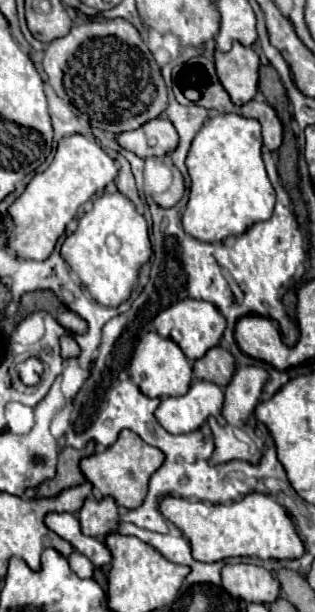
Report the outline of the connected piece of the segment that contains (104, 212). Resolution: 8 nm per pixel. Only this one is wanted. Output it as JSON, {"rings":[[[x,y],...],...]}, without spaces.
{"rings":[[[102,194],[94,200],[94,206],[90,212],[86,212],[80,220],[78,220],[78,228],[64,240],[62,244],[62,258],[66,260],[66,264],[76,272],[76,276],[80,278],[82,286],[88,288],[90,296],[102,304],[102,306],[120,306],[122,302],[126,302],[132,294],[132,288],[138,280],[138,272],[140,268],[148,262],[152,254],[150,248],[150,238],[148,238],[148,224],[144,220],[144,216],[140,216],[134,208],[134,204],[124,196],[124,194]]]}

